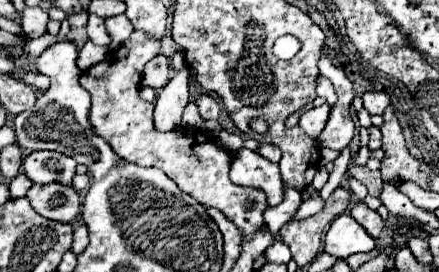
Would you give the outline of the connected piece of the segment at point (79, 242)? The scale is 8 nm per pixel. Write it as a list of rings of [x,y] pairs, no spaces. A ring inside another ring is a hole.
[[[76,229],[74,231],[74,243],[72,243],[72,251],[76,255],[80,255],[88,245],[88,229]]]

